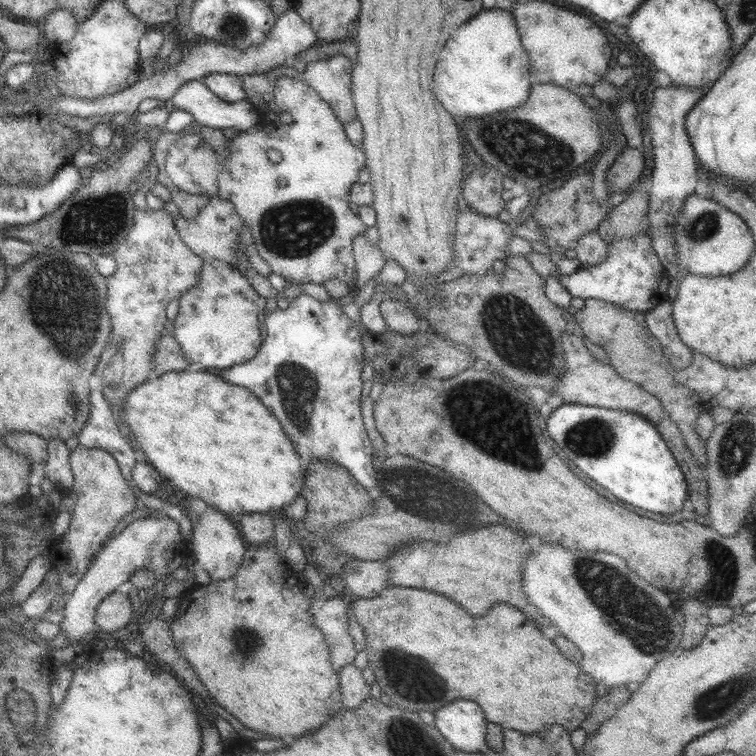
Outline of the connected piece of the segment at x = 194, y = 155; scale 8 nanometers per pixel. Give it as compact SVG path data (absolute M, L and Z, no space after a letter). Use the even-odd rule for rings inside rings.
M280 75L280 78L276 80L274 84L274 98L275 104L281 110L290 114L292 123L289 126L283 126L283 124L269 124L269 136L267 136L267 122L261 122L257 127L253 127L253 130L239 132L237 137L234 137L228 141L228 151L230 152L229 158L225 160L217 159L217 155L211 149L205 141L201 139L199 134L194 134L188 131L184 131L183 135L179 137L171 146L166 154L166 161L164 169L167 176L172 180L172 183L177 186L178 190L183 190L189 194L206 194L209 197L219 197L223 200L228 200L233 205L237 216L243 221L243 224L249 229L251 238L257 254L267 263L271 273L279 274L289 283L304 283L313 282L314 284L322 284L324 280L330 278L336 278L341 282L352 284L354 280L355 262L352 255L352 242L353 238L357 234L364 234L366 226L357 218L357 215L353 214L349 209L349 189L351 185L357 180L357 172L359 168L364 165L364 152L361 147L353 146L344 132L344 124L339 122L339 119L335 116L335 113L329 108L329 105L319 98L319 95L309 86L303 79L299 77L289 78L287 76ZM269 148L278 150L281 155L279 162L271 164L267 158L267 151Z

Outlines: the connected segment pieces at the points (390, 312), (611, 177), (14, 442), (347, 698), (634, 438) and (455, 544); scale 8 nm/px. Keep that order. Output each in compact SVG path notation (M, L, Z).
M393 298L380 302L380 313L386 328L399 335L411 335L418 331L418 315L403 303Z
M625 146L605 172L608 196L617 190L628 190L639 179L644 166L642 150Z
M8 432L4 434L4 446L28 458L33 464L43 465L47 458L47 443L33 432Z
M352 663L342 666L338 670L338 677L345 709L357 708L370 696L370 684L363 679L361 669L356 668Z
M562 403L544 420L562 457L615 498L649 512L673 514L688 498L687 485L656 425L639 414L577 403Z
M495 524L487 528L469 530L465 534L457 534L449 540L449 544L443 546L428 540L406 542L381 562L387 565L389 584L433 590L457 602L471 616L483 616L495 602L505 602L521 610L533 622L549 626L551 622L547 622L547 618L543 618L539 610L535 610L527 602L527 598L523 598L521 570L529 554L531 548L519 534L515 534L507 526Z

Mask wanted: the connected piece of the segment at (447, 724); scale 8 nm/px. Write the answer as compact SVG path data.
M455 700L434 712L435 728L457 750L476 753L486 747L486 723L481 708L471 700Z

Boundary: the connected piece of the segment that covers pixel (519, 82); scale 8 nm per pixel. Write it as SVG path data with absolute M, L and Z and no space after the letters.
M482 8L445 41L434 65L433 92L453 118L483 118L521 106L533 81L510 10Z

